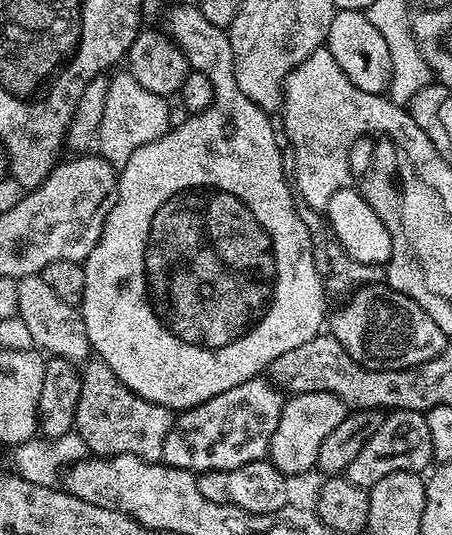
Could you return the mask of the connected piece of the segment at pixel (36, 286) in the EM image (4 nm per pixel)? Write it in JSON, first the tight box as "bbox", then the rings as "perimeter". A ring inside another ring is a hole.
{"bbox":[17,275,92,362],"perimeter":[[[42,275],[24,276],[17,286],[18,323],[23,323],[32,345],[40,353],[57,360],[83,362],[92,355],[89,334],[85,330],[82,311],[76,305],[57,298],[53,286],[45,282]]]}

